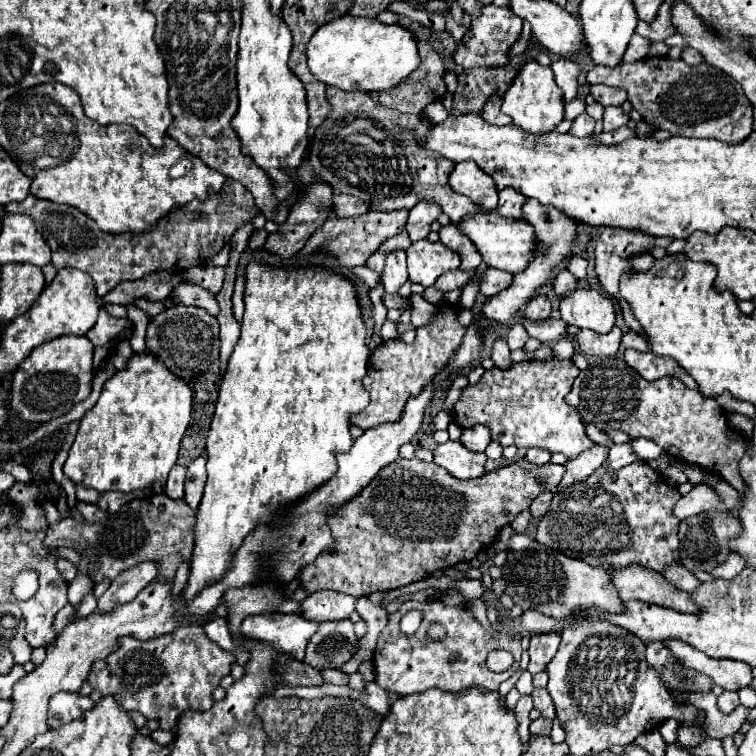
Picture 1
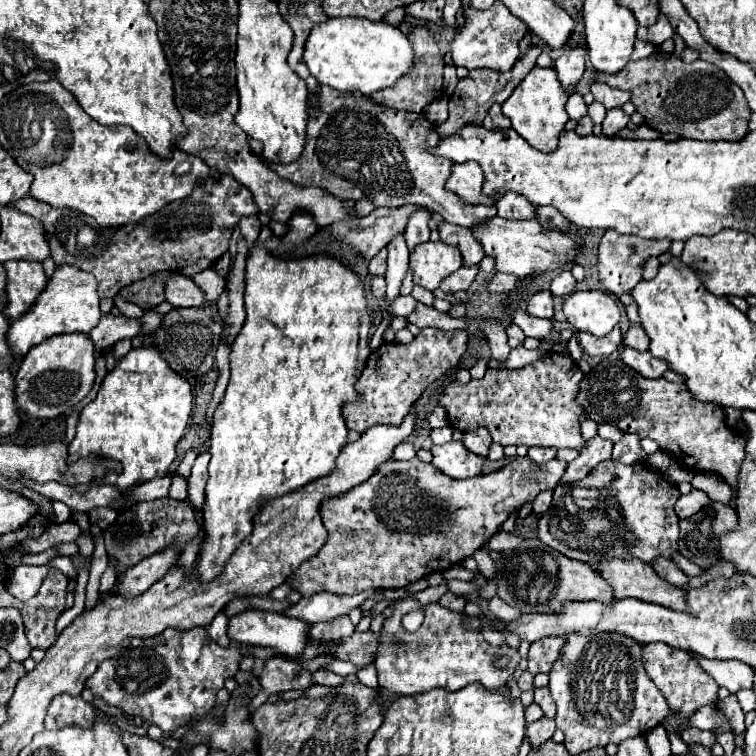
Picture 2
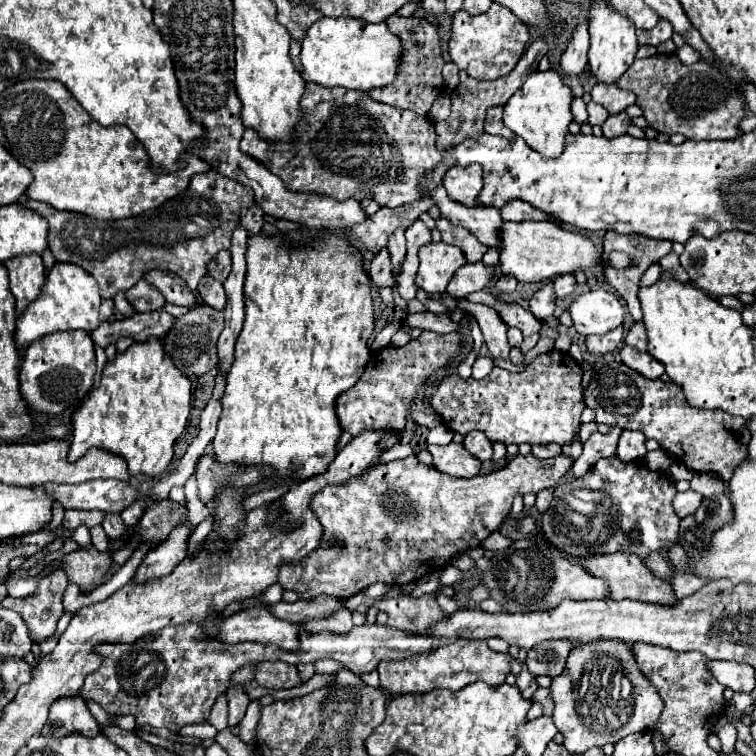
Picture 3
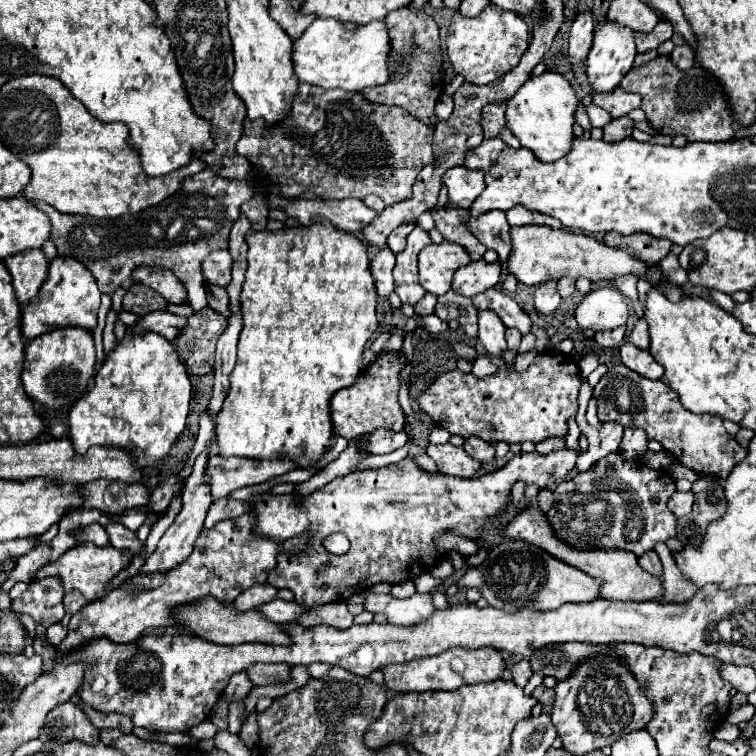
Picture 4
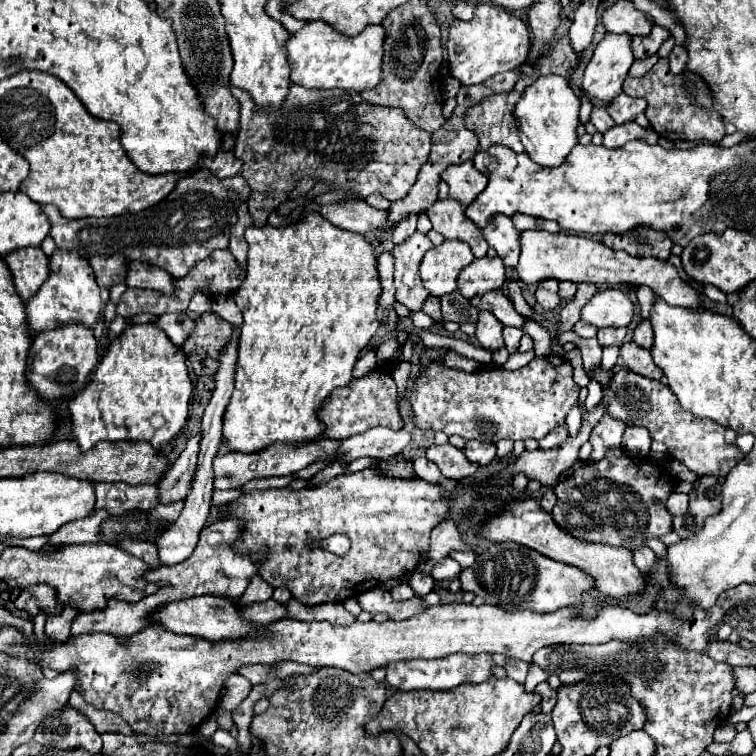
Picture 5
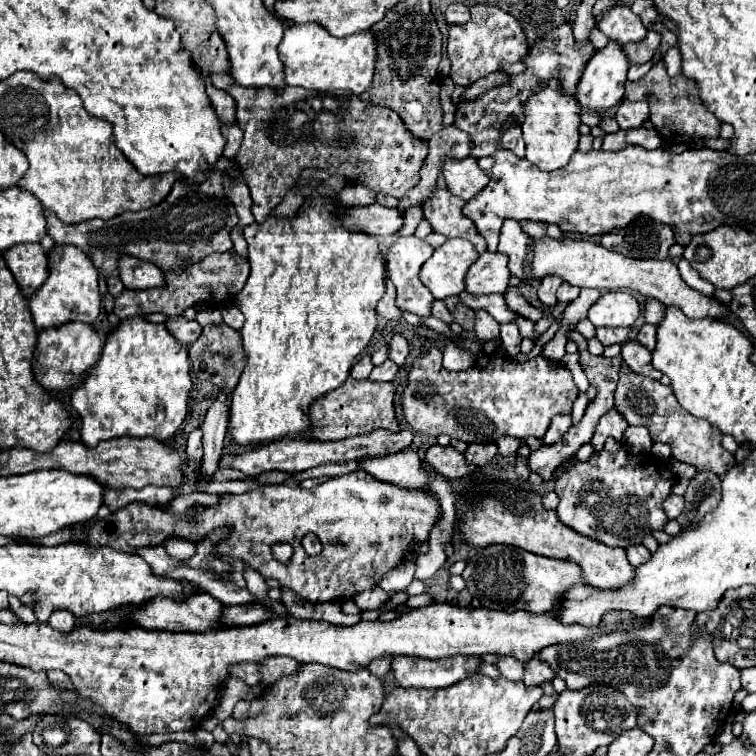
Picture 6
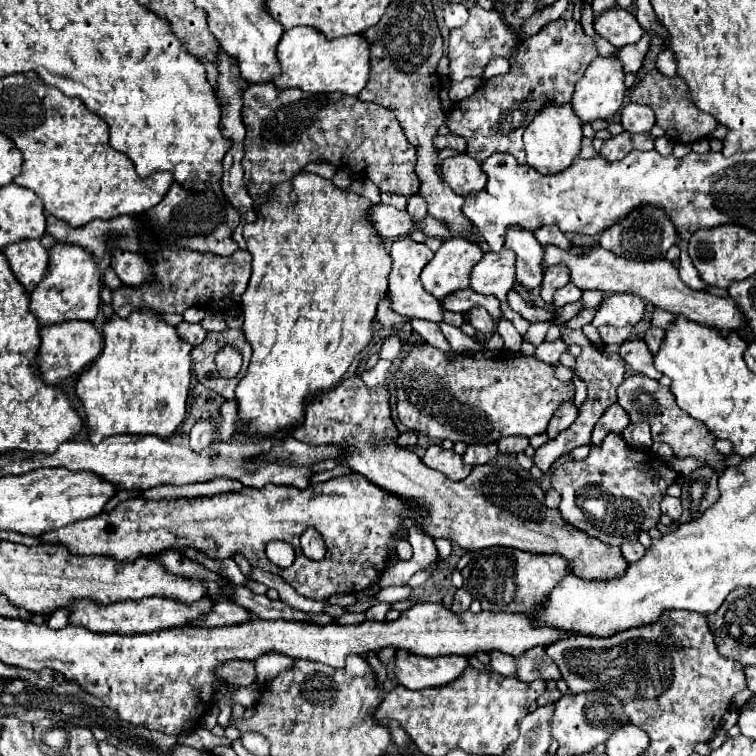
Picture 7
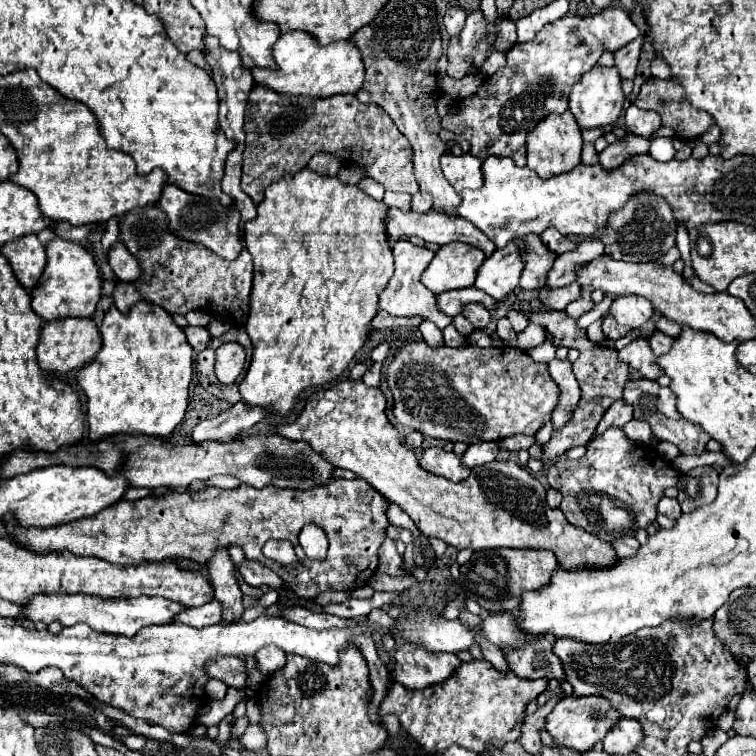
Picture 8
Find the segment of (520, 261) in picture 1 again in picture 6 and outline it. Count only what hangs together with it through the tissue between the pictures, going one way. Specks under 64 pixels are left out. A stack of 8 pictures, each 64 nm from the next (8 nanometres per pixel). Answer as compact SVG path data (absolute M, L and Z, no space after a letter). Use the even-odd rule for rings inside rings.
M530 238L528 252L534 256L530 262L524 264L524 272L532 280L542 280L548 274L560 276L564 282L580 288L598 288L598 290L620 290L630 288L638 294L652 296L660 300L664 306L676 306L690 318L722 318L726 308L698 290L690 288L678 274L678 268L670 260L636 260L628 258L620 252L606 250L602 244L588 242L588 240L574 240L574 238Z

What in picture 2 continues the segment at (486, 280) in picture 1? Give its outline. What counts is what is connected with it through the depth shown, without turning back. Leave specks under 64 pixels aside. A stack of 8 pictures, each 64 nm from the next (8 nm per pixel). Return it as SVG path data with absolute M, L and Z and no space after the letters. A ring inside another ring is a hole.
M496 272L492 276L492 280L488 282L488 292L510 292L516 286L516 282L518 282L518 278L514 274Z

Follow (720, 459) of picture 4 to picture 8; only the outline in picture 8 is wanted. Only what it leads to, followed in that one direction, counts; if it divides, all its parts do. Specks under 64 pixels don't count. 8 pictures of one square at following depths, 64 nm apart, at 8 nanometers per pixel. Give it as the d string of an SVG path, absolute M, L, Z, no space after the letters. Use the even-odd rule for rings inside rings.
M634 378L624 386L622 402L632 404L636 420L646 420L650 424L654 438L666 440L666 442L678 446L680 454L704 454L706 452L706 442L710 440L710 436L698 424L692 424L690 420L686 420L684 416L678 414L676 398L674 398L670 388L664 388L654 380Z

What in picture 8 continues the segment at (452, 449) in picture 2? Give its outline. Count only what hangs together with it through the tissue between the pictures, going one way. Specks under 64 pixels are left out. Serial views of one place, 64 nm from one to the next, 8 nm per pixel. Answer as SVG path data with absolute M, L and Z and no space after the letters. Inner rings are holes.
M442 448L424 450L424 454L420 458L420 466L424 466L424 470L428 470L432 474L440 474L452 482L460 482L460 480L468 478L468 474L470 474L470 470L462 466L458 454L446 452Z

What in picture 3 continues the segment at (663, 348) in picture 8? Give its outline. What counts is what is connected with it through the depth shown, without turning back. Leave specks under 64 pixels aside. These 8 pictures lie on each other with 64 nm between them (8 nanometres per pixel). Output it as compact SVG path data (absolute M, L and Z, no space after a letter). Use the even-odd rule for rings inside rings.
M636 322L630 330L628 330L628 334L626 334L626 338L624 338L624 344L628 344L628 346L632 346L632 348L636 348L636 350L646 350L646 344L648 344L648 336L646 336L646 330L644 330L644 324L642 322Z

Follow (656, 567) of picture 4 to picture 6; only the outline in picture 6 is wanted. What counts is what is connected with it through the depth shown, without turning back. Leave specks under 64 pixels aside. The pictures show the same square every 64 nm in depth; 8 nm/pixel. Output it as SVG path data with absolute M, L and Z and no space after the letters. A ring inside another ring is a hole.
M630 546L628 550L626 550L626 554L628 554L628 560L630 560L630 564L634 566L634 568L638 568L640 564L644 564L644 562L648 562L648 558L652 556L650 554L650 550L646 548L646 546Z

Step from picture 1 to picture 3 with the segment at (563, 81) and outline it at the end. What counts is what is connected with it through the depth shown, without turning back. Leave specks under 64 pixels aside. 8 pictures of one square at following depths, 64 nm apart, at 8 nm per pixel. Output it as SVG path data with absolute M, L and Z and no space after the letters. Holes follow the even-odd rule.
M580 22L574 30L574 36L560 58L560 72L564 76L580 76L586 68L586 54L588 54L588 26Z

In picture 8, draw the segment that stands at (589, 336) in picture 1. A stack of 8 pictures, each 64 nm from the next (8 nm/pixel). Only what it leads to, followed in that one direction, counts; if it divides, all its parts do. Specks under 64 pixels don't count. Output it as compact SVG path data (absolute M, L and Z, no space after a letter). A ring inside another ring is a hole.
M610 318L604 320L602 332L604 332L604 336L606 336L608 340L618 340L618 338L622 338L622 336L628 334L628 330L624 330L622 326L616 326L616 322L612 322Z

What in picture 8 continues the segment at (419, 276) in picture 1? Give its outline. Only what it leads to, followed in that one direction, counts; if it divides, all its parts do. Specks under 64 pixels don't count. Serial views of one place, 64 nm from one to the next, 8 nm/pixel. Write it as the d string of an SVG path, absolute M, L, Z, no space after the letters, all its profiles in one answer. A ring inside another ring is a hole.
M448 242L440 246L434 260L424 270L422 284L434 294L468 288L474 284L476 270L484 258L484 252L472 244Z

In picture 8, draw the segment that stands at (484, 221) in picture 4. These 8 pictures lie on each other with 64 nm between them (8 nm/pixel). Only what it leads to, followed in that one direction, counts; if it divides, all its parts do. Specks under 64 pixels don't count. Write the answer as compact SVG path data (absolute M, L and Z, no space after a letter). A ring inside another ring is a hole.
M536 234L516 238L514 244L520 248L520 256L524 262L524 270L520 274L520 286L526 290L542 288L546 282L546 272L552 268L556 254L550 252L540 242L540 236L536 236Z

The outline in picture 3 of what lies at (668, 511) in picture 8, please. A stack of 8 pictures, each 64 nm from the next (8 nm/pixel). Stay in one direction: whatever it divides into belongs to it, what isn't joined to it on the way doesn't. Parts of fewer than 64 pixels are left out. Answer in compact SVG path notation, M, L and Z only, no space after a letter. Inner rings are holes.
M688 490L688 492L682 492L682 494L678 492L676 498L674 498L674 510L680 518L694 514L700 504L702 504L702 494L698 494L694 490Z

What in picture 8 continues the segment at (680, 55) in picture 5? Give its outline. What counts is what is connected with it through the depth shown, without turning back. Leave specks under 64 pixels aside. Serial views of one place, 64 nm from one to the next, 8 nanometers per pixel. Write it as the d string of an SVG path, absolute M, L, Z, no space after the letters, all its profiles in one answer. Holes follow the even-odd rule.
M656 56L654 58L654 62L652 62L652 76L662 78L662 80L670 80L672 78L670 66L668 66L668 62L662 56Z

